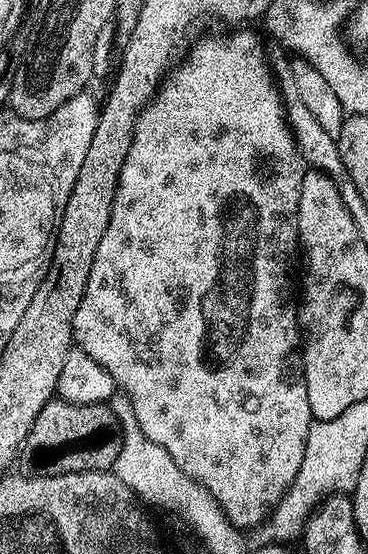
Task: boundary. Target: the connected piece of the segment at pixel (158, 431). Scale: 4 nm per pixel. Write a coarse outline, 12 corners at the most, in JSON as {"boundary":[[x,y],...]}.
{"boundary":[[258,35],[136,117],[72,340],[233,522],[314,421]]}

